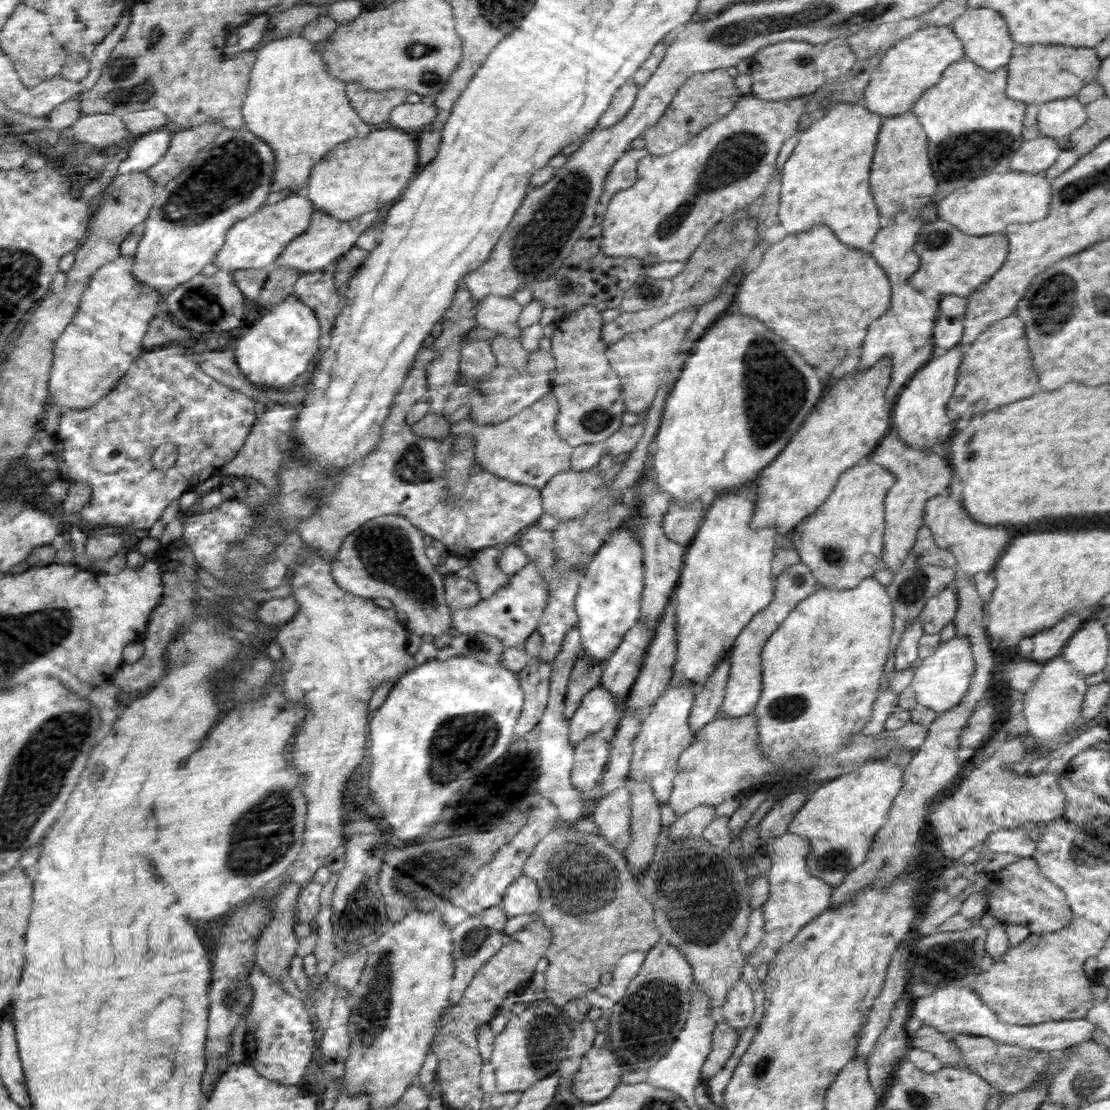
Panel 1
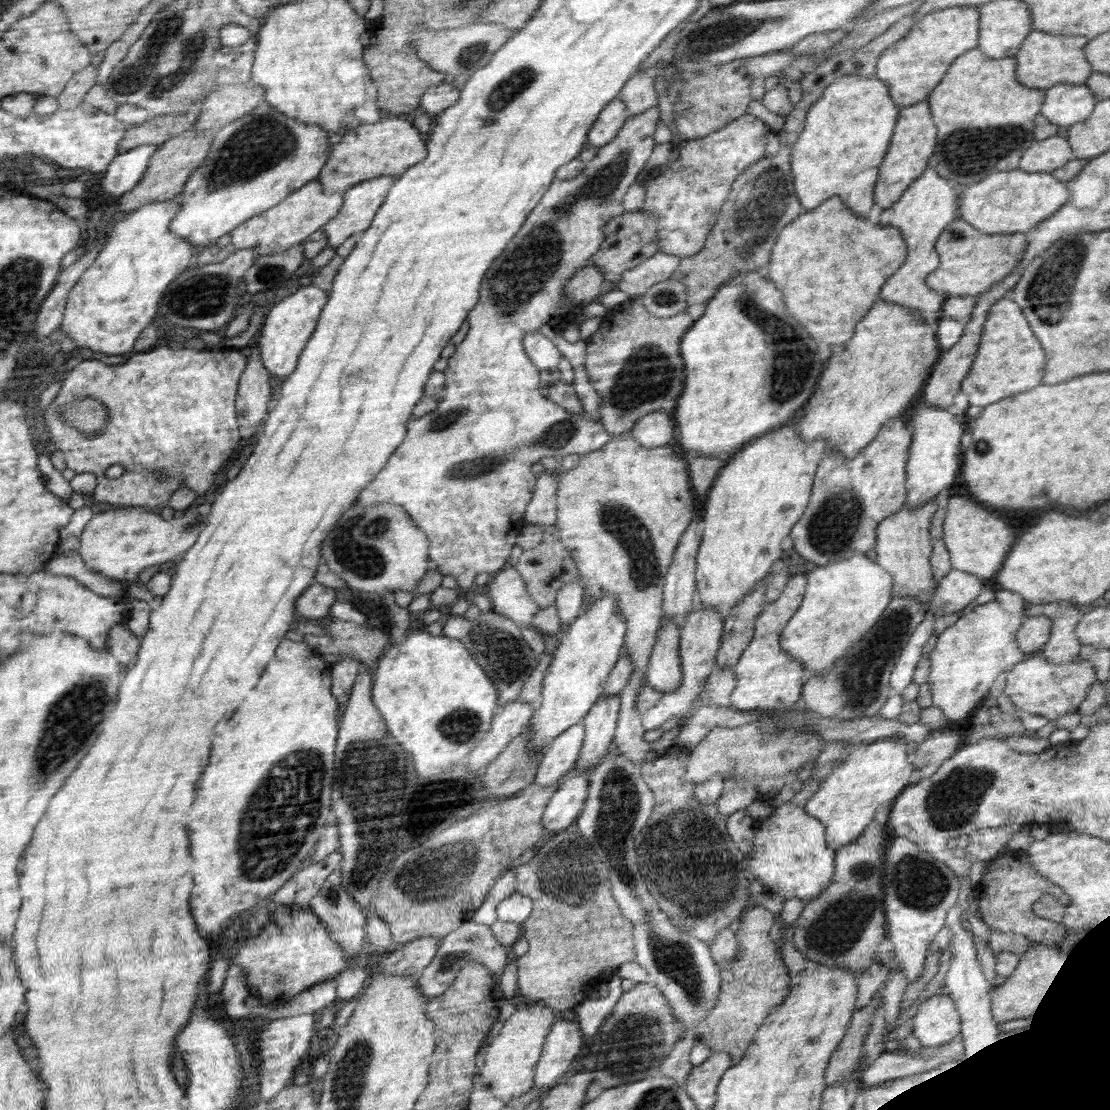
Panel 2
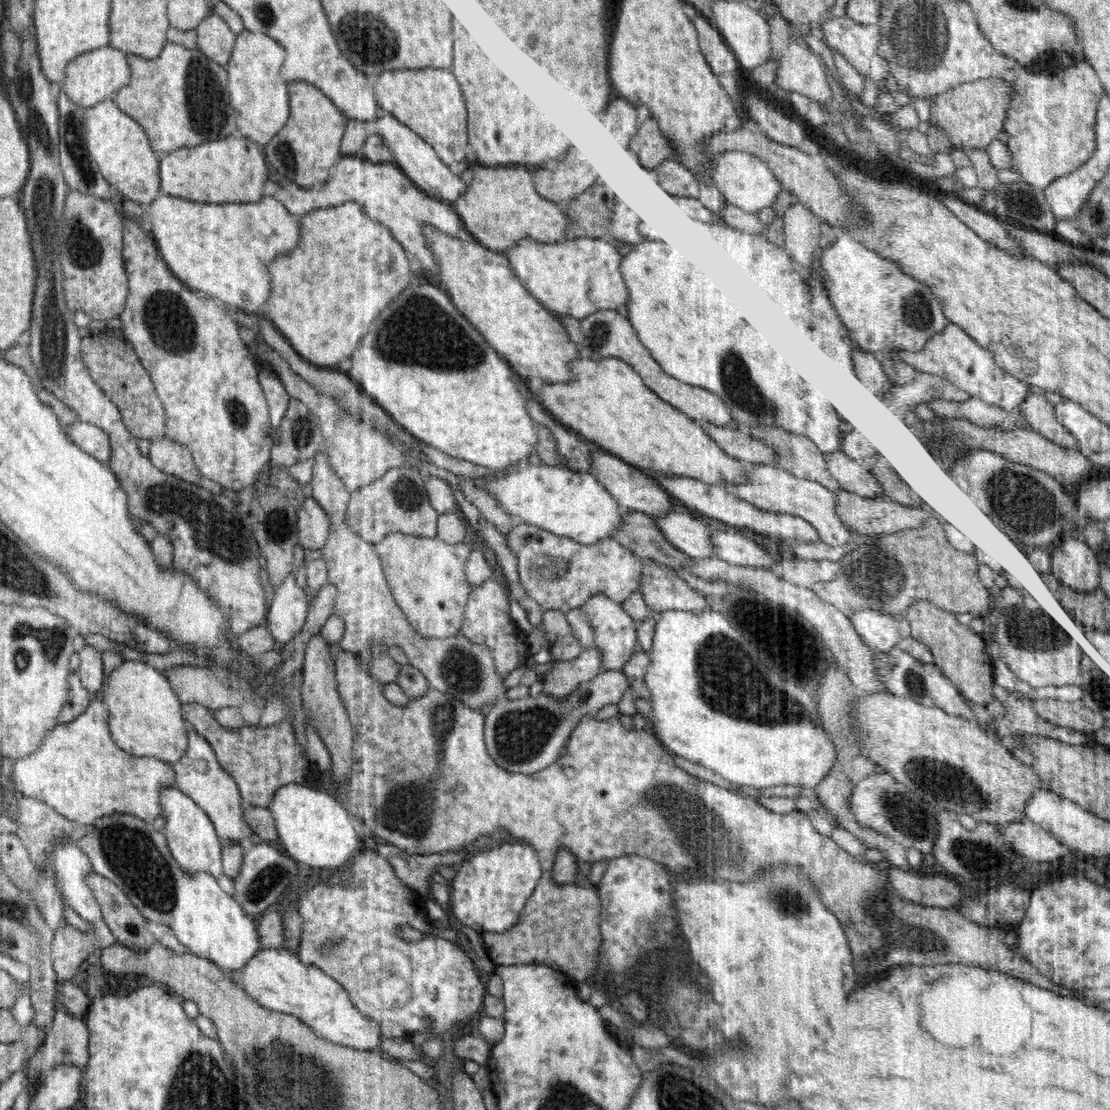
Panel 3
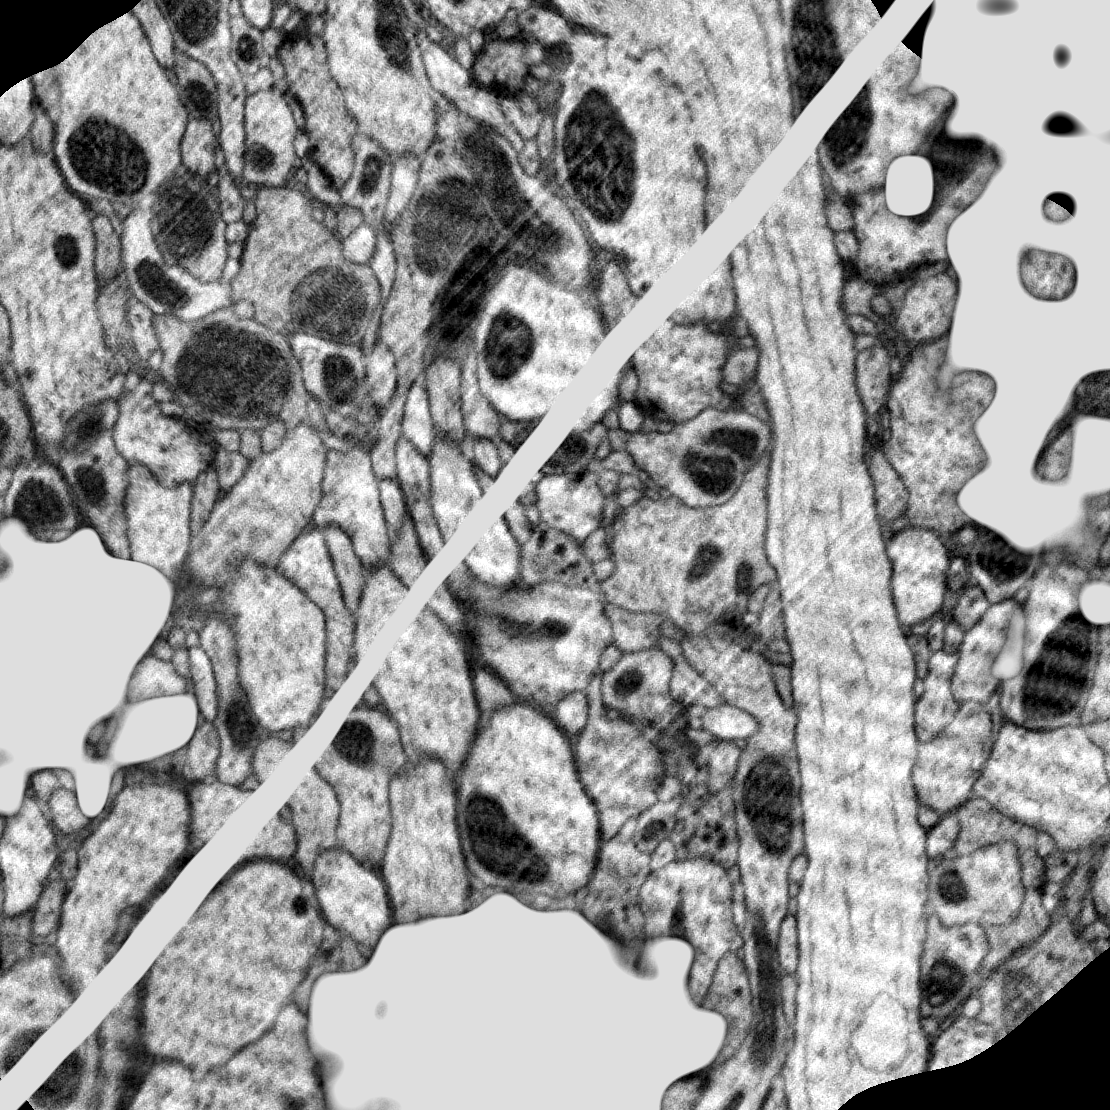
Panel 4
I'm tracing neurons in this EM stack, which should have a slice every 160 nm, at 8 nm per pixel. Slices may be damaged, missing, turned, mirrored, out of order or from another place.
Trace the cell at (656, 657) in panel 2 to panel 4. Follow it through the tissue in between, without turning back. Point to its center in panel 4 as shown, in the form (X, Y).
(392, 502)

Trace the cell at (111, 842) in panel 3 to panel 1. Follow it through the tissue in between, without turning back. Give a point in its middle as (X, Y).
(232, 178)

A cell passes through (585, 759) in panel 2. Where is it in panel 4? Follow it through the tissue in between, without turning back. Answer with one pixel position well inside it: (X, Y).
(413, 475)

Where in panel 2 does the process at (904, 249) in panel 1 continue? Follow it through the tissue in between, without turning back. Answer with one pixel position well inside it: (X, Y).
(930, 204)

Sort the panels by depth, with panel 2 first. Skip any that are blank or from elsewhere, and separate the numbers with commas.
2, 4, 1, 3

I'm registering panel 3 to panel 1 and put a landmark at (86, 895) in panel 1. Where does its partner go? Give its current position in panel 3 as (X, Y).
(819, 1076)

